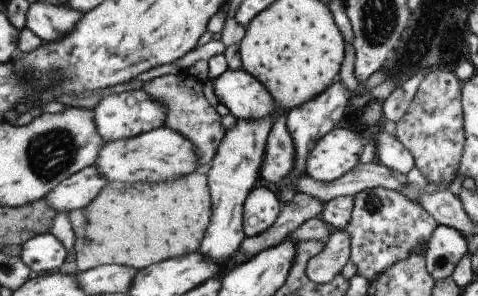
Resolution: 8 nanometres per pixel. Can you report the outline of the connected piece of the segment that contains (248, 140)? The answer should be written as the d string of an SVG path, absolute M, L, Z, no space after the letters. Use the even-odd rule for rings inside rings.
M273 114L258 120L238 118L236 124L227 130L219 151L206 170L213 200L213 218L199 251L218 264L234 256L247 237L244 228L245 204L251 192L263 182L263 162L275 120L272 117L276 118Z

